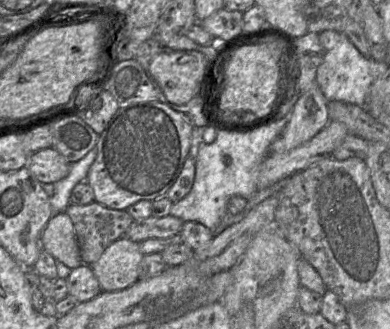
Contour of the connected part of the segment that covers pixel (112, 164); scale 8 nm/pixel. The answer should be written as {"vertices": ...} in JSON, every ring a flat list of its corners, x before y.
{"vertices":[[160,100,119,107,99,135,96,144,97,155,86,179,93,189,95,202,110,209,126,210,138,201,154,201,165,196,179,176,186,158,193,154,193,129,194,125,187,114,174,110]]}

